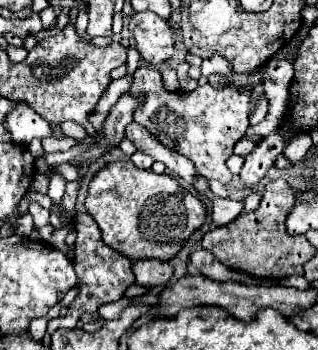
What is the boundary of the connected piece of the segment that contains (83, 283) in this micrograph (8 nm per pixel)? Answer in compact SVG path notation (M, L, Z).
M75 214L73 228L77 230L73 266L75 266L75 272L77 272L77 278L79 278L81 292L79 292L79 296L75 298L75 302L71 304L71 314L69 314L69 316L63 316L61 320L49 320L49 324L47 324L47 334L53 334L55 328L59 328L59 326L63 326L63 328L73 328L73 326L79 322L79 316L81 316L83 312L95 312L101 304L119 300L119 298L123 296L125 288L135 282L135 280L133 280L133 272L131 272L131 262L129 262L129 258L123 256L121 252L109 248L109 246L101 240L101 232L99 232L95 220L91 218L91 214Z

